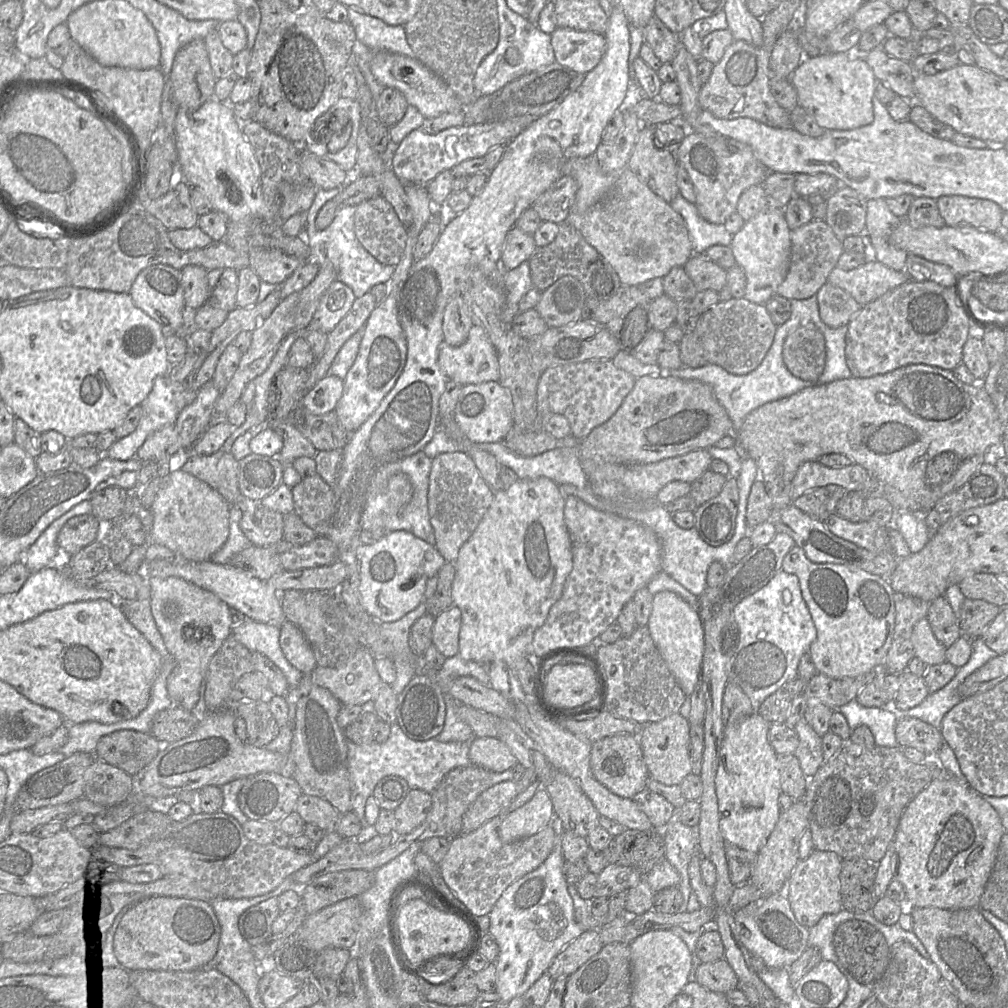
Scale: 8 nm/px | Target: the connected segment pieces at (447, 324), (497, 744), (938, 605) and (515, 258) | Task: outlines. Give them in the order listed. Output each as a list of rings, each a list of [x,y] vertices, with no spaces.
[[[455,292],[443,314],[444,341],[451,346],[462,345],[467,340],[472,326],[472,318],[465,301],[458,292]]]
[[[473,737],[469,750],[472,765],[490,772],[503,772],[512,768],[517,759],[498,737]]]
[[[943,596],[930,602],[926,619],[936,639],[946,648],[962,636],[960,621]]]
[[[515,225],[508,231],[502,248],[500,265],[511,270],[523,261],[529,260],[537,248],[533,235],[527,234]]]

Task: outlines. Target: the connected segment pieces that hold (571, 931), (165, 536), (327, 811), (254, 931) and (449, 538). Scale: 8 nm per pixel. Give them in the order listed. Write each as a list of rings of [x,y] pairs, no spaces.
[[[554,814],[550,821],[556,834],[555,846],[547,859],[535,870],[513,882],[502,893],[489,913],[488,932],[499,947],[496,958],[496,993],[502,1004],[522,996],[544,973],[562,949],[584,931],[576,922],[573,900],[564,875],[562,853],[564,829]]]
[[[179,467],[168,474],[150,510],[153,523],[149,542],[163,545],[187,561],[210,560],[229,536],[230,504],[207,483]]]
[[[303,793],[298,798],[295,811],[306,823],[316,825],[324,832],[334,831],[340,817],[340,813],[329,801]]]
[[[272,897],[242,913],[239,931],[251,946],[256,946],[273,934],[272,924],[280,913],[278,897]]]
[[[462,451],[442,453],[432,460],[429,474],[428,512],[436,539],[436,548],[446,562],[455,562],[461,546],[472,535],[493,501],[494,491],[479,473],[472,458]]]

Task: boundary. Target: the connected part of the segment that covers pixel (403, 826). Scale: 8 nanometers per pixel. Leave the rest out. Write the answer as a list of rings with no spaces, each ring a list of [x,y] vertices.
[[[411,789],[394,811],[393,833],[406,835],[419,827],[432,807],[432,795],[420,789]]]

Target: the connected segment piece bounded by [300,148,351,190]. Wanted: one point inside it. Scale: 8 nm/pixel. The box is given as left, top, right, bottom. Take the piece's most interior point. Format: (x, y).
(323, 173)

